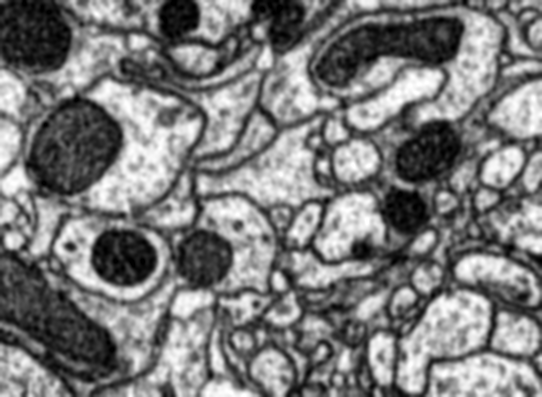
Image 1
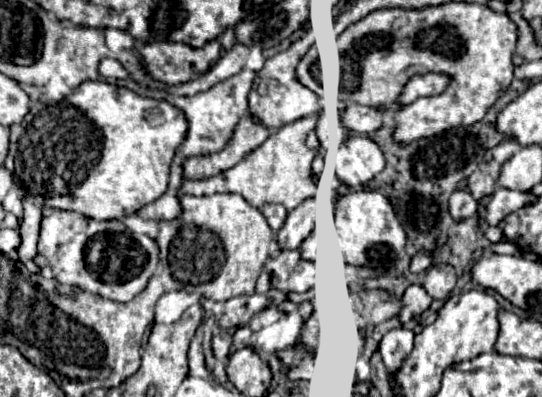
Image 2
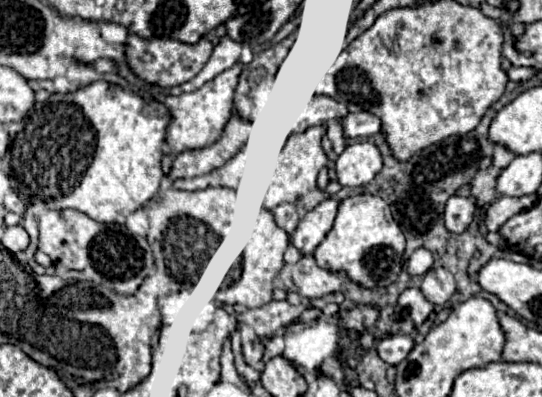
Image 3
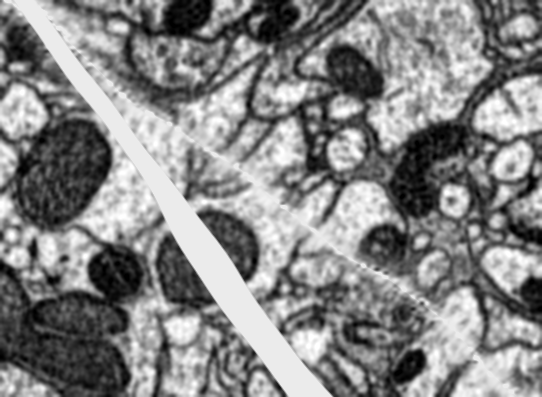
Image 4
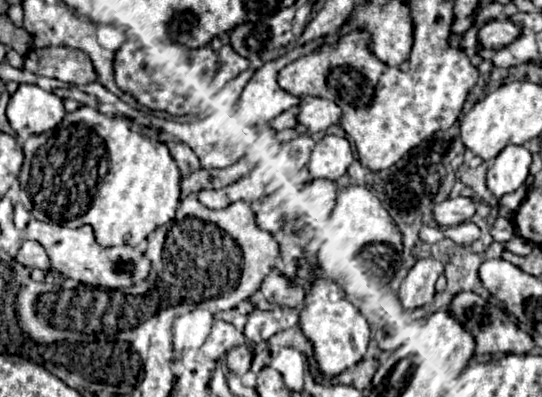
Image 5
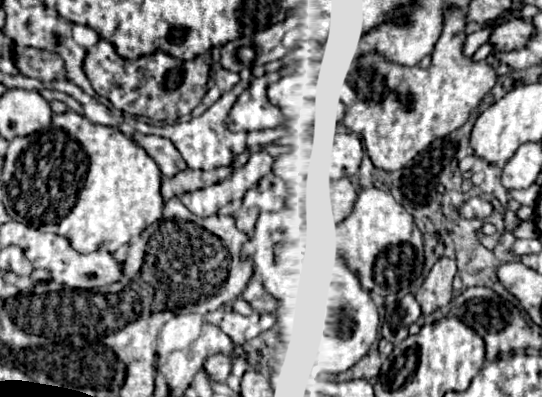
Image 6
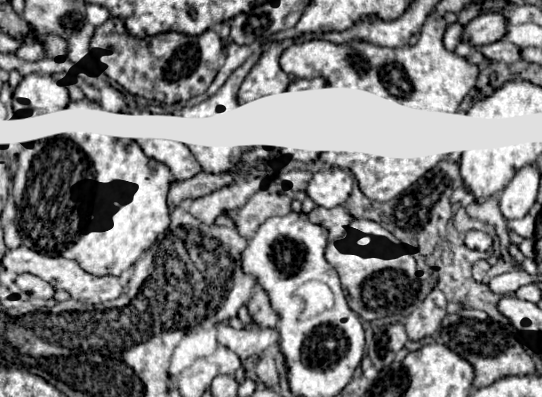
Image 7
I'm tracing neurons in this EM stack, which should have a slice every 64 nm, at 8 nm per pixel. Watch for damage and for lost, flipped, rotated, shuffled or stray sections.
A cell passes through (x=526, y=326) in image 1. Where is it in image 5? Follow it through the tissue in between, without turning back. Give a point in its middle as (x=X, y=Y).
(x=495, y=334)

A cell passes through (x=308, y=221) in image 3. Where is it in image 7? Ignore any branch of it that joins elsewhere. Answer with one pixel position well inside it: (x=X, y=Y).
(x=335, y=220)

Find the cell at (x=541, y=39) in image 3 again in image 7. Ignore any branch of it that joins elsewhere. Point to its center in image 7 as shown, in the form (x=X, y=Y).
(x=489, y=27)

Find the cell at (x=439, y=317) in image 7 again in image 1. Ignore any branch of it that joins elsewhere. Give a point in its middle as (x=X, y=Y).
(x=428, y=278)

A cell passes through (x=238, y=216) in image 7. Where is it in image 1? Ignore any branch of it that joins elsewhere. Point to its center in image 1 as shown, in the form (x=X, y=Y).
(x=281, y=217)

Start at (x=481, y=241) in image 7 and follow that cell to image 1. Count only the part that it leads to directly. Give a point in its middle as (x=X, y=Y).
(x=446, y=202)

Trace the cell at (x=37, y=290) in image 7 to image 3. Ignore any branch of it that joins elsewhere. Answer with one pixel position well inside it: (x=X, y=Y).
(x=16, y=239)

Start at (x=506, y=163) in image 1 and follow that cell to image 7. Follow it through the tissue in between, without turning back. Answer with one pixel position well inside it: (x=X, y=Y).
(x=516, y=200)

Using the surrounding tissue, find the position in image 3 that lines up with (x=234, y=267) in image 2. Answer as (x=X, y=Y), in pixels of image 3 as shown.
(x=251, y=271)

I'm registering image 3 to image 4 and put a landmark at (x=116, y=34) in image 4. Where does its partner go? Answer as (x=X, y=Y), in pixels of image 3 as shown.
(x=102, y=39)

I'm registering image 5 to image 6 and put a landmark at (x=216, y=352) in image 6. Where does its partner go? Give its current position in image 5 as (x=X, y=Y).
(x=231, y=350)

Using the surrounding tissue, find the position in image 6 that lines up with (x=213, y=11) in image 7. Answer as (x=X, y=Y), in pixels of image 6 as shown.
(x=200, y=38)

